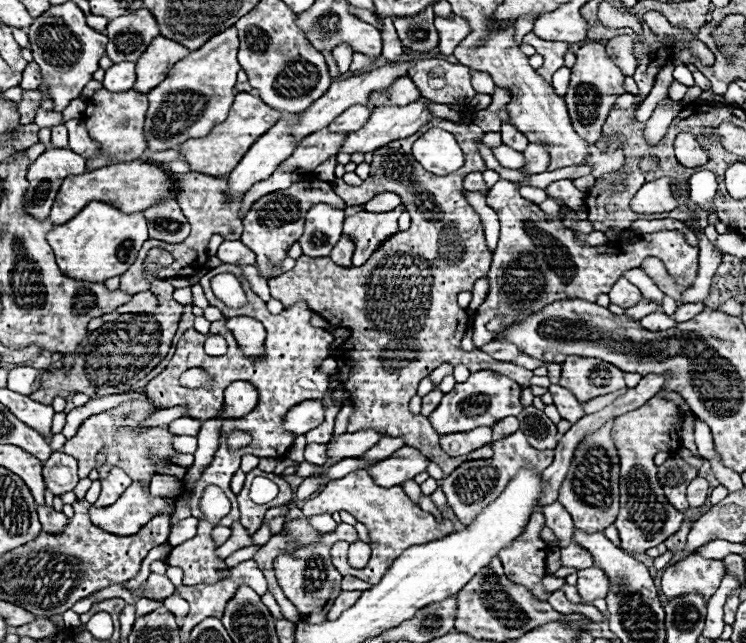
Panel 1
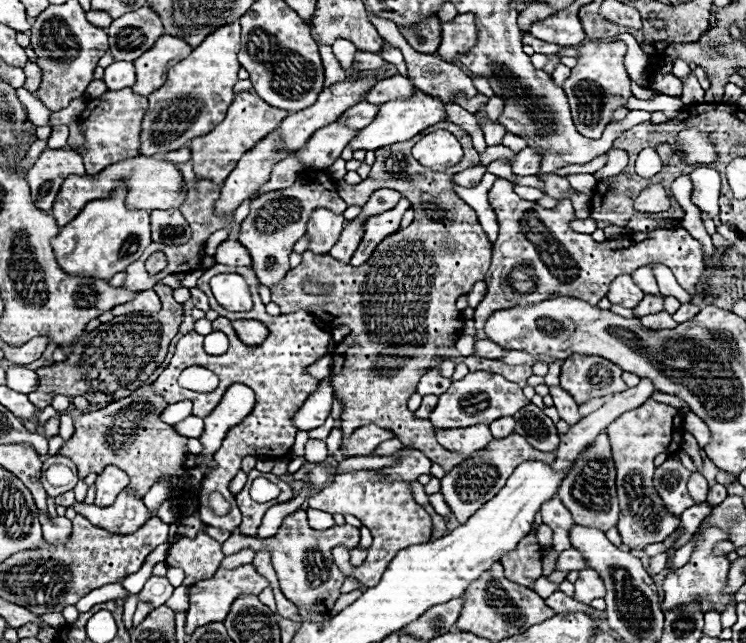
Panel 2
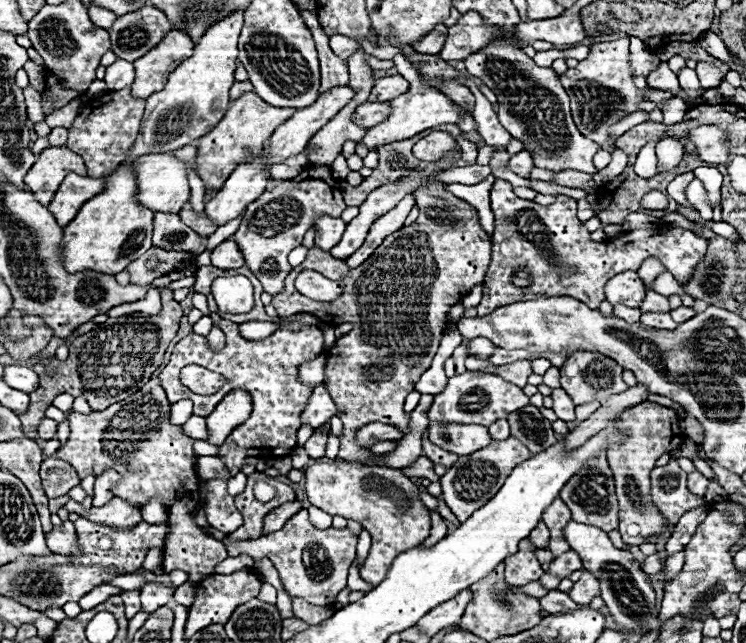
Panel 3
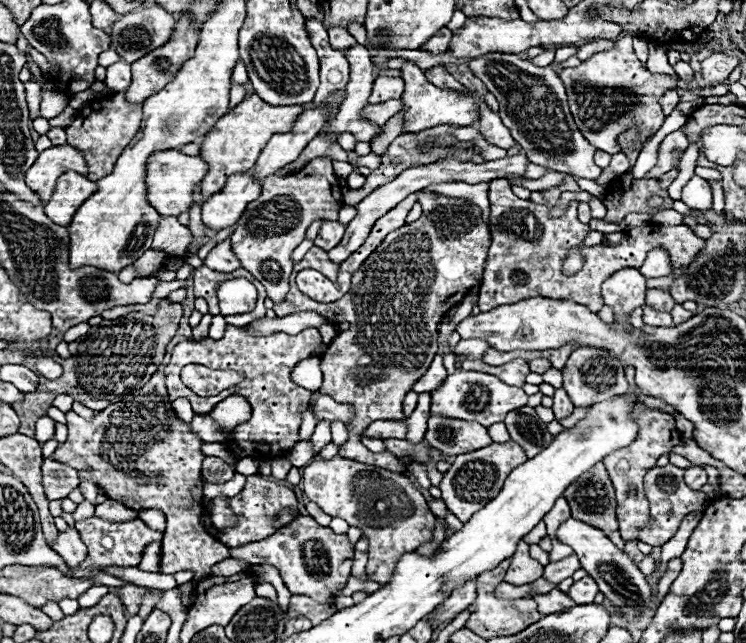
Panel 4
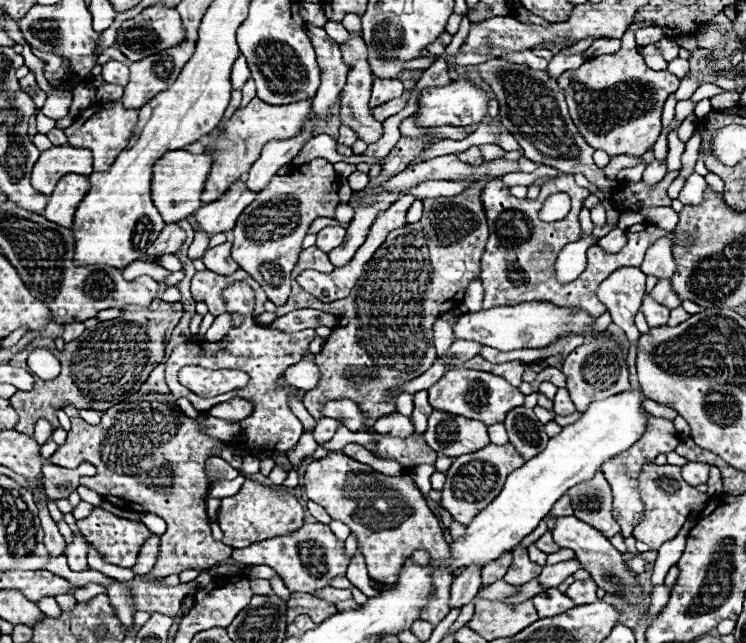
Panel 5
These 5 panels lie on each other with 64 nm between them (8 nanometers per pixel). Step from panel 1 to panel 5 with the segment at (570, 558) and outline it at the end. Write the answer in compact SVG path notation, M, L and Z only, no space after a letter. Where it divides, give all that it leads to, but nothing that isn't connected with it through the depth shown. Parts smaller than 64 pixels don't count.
M576 558L566 560L566 562L558 562L558 564L552 564L552 566L544 566L544 570L538 576L538 580L546 588L556 588L562 580L572 576L578 568L580 568L580 562Z

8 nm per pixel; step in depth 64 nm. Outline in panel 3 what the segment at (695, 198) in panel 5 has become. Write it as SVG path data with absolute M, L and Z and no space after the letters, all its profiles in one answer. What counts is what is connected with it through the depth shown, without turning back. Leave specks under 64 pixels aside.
M694 178L694 182L688 186L688 202L694 204L694 208L700 212L700 216L706 220L706 228L712 226L712 208L706 204L706 190L700 180Z

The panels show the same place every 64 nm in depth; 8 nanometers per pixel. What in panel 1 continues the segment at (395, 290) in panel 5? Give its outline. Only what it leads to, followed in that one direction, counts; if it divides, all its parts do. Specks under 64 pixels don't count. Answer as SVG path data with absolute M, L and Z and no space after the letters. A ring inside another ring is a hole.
M435 117L410 138L394 140L378 148L374 152L370 178L356 188L348 186L342 178L336 178L332 182L334 192L346 206L366 204L378 192L394 192L410 212L412 226L406 232L390 236L364 266L340 268L330 258L300 256L292 270L268 280L272 298L280 300L284 306L304 300L310 310L324 316L332 325L351 327L352 333L342 344L338 356L338 380L356 406L356 412L348 422L348 432L372 428L382 436L402 436L406 446L420 450L428 460L436 462L446 476L466 461L491 458L492 444L464 456L448 456L438 446L438 434L428 418L414 416L408 410L408 402L416 394L418 382L444 362L452 366L464 364L470 372L494 368L508 378L514 378L522 388L528 388L530 378L534 376L522 366L498 362L480 350L466 352L460 348L464 328L468 328L468 314L456 304L456 294L460 290L472 290L474 282L490 270L492 260L484 242L480 214L468 204L462 186L466 174L486 170L476 144L482 134L480 128ZM430 127L439 127L456 136L466 156L466 164L458 172L436 176L426 172L416 158L412 158L412 142Z

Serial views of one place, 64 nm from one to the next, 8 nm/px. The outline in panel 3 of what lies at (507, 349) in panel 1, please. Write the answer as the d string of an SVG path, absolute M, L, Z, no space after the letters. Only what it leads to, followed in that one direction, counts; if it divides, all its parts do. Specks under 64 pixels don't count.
M474 338L474 340L470 340L468 350L470 350L470 356L490 358L496 352L496 346L490 340L486 340L486 338Z

